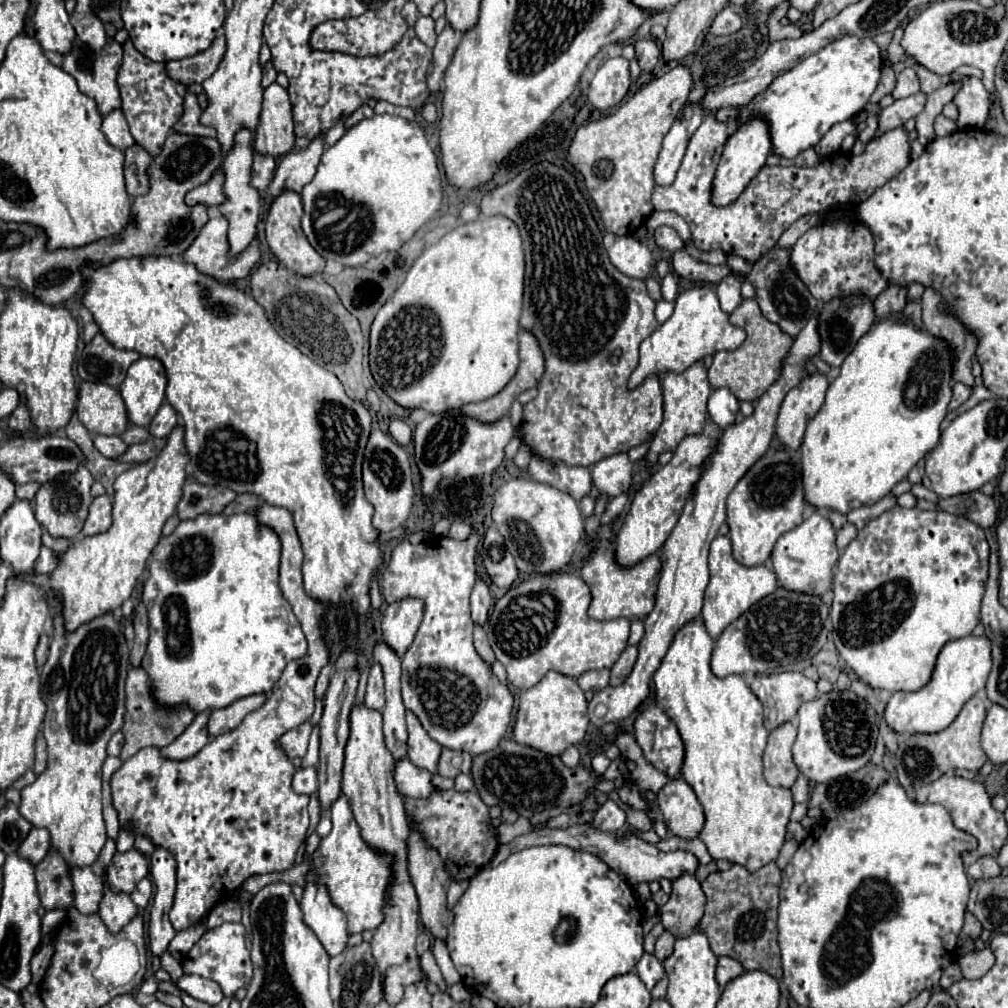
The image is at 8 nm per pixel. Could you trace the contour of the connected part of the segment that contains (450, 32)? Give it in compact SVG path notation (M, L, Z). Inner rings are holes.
M447 24L445 30L439 34L437 44L433 48L433 62L431 62L431 68L427 74L429 92L437 92L441 88L443 74L449 68L455 50L457 50L457 36L455 36L455 30Z

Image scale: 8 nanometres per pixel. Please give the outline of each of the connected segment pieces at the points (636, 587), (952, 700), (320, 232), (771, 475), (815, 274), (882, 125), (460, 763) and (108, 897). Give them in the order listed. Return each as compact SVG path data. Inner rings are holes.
M607 496L597 498L597 508L591 518L585 518L585 530L589 534L595 534L595 552L591 558L583 562L581 568L581 578L591 590L591 604L589 604L589 616L595 620L615 620L615 618L625 618L625 620L643 620L655 606L655 592L657 592L657 582L659 582L659 570L661 562L659 556L653 554L633 568L619 568L615 558L613 558L613 544L609 542L611 538L611 526L601 526L599 516L605 510Z
M965 636L947 642L937 658L937 668L927 686L917 692L895 692L885 706L885 722L897 734L935 734L945 730L963 708L967 698L985 688L987 674L991 670L991 644L985 636Z
M375 114L349 128L337 144L323 152L315 178L303 186L301 200L305 208L301 228L309 244L325 260L335 260L343 266L363 266L373 256L401 248L435 216L441 204L441 172L437 156L429 148L421 126L399 116Z
M775 450L765 454L737 482L727 498L727 524L733 544L733 558L743 566L765 564L775 542L779 540L779 534L785 534L803 522L803 506L801 466L791 458L791 452Z
M851 220L847 224L825 222L807 230L791 248L789 260L795 274L803 280L803 284L819 302L845 298L851 294L863 294L869 300L875 300L887 288L887 282L873 262L873 236L869 228L857 220Z
M923 92L913 94L909 98L903 98L903 100L895 100L891 106L887 106L879 112L879 128L875 132L875 138L903 126L909 118L915 118L923 110L923 106L925 106Z
M443 748L437 774L445 776L445 778L455 778L455 776L459 776L459 774L465 772L465 770L469 772L469 762L471 762L469 758L471 758L471 756L465 754L465 752L455 752L455 750Z
M105 886L105 896L99 904L99 916L111 934L117 934L139 914L139 908L131 902L127 894L109 892Z

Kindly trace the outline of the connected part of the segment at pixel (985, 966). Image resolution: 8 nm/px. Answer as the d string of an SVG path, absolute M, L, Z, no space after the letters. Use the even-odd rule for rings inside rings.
M983 948L983 950L973 950L965 956L959 958L959 968L963 972L963 978L981 978L987 970L991 970L991 966L995 964L995 954L991 948Z

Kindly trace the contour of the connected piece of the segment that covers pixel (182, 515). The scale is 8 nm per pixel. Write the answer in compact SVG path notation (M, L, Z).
M187 482L183 496L177 504L179 520L193 520L201 514L221 514L237 494L225 486L203 486L199 482Z

